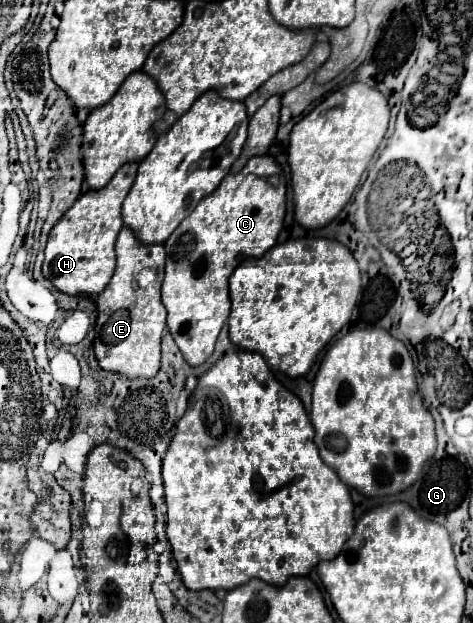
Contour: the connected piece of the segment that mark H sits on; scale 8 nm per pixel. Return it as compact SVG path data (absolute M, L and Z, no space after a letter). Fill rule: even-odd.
M125 163L115 177L111 179L111 183L99 191L89 191L85 195L81 195L75 205L63 215L61 223L57 223L51 233L49 233L49 241L45 247L45 261L43 261L43 277L51 281L51 285L67 295L95 295L101 293L105 289L105 285L111 281L113 271L115 271L115 239L123 227L121 221L121 203L127 197L133 181L135 181L135 173L137 173L137 163Z

